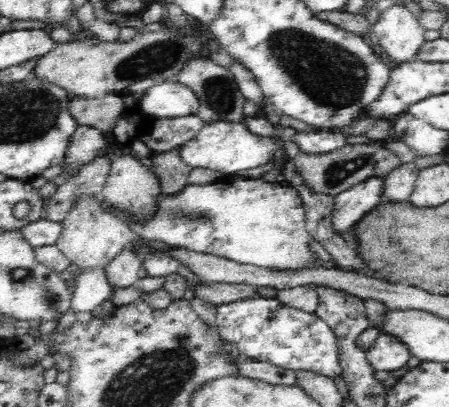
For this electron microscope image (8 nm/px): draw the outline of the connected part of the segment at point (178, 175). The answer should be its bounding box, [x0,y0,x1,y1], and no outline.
[151,148,192,195]

